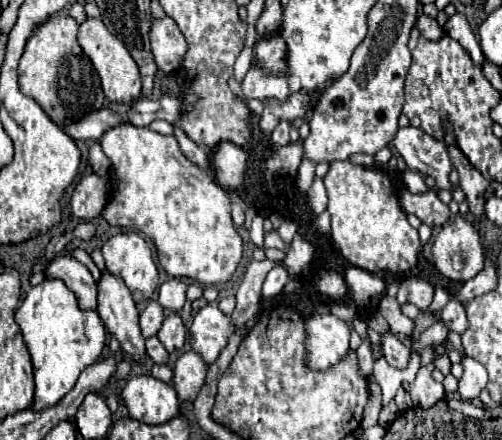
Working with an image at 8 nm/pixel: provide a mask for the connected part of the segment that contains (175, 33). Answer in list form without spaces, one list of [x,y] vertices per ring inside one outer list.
[[[169,16],[153,18],[149,38],[151,38],[155,64],[159,66],[159,70],[163,72],[177,70],[183,54],[187,52],[187,44],[179,26]]]

